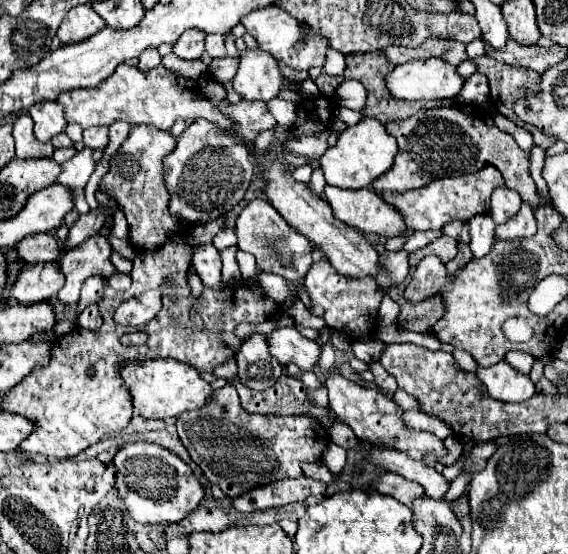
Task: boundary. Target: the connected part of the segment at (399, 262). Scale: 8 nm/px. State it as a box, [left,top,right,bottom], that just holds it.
[376,250,408,290]

